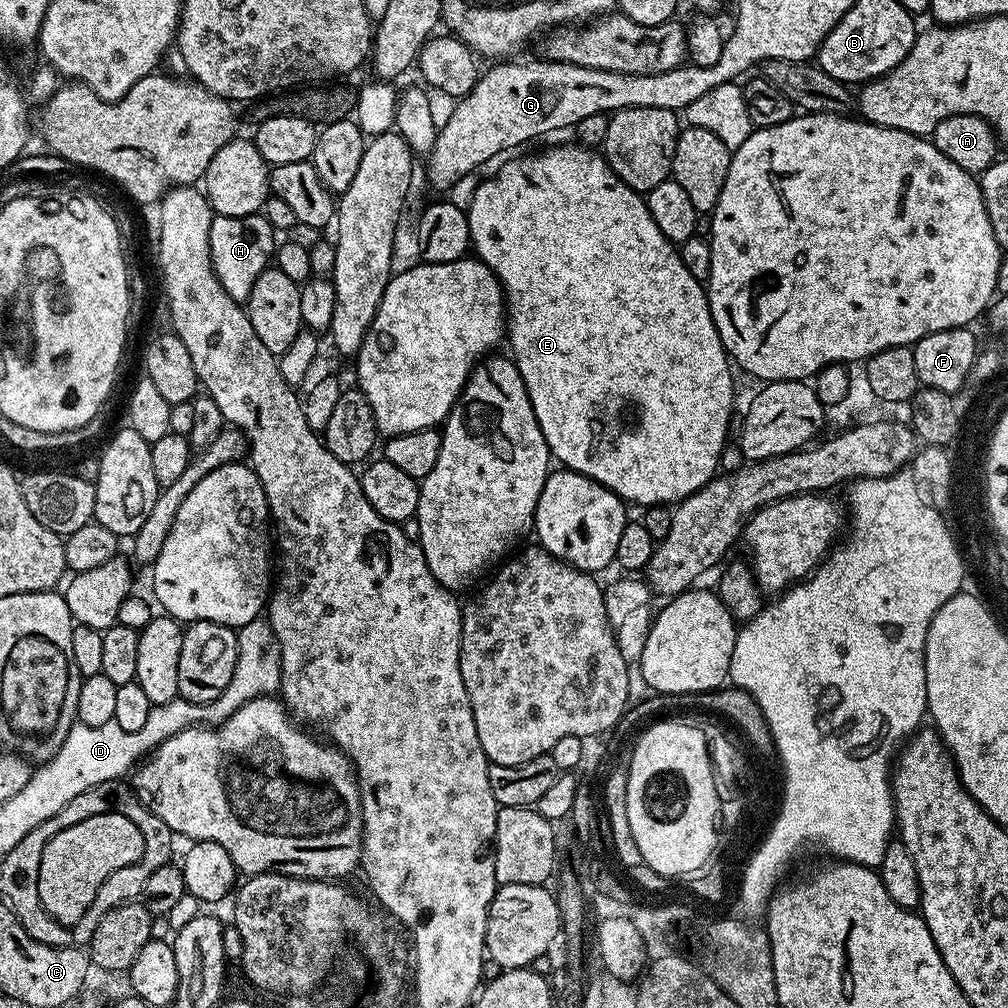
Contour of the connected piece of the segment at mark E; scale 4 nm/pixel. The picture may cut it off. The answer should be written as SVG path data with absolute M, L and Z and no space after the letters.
M579 143L560 144L533 156L520 156L504 164L488 181L477 183L472 201L466 209L470 226L470 248L478 259L500 280L506 301L506 344L512 347L511 359L516 361L530 398L538 426L548 443L549 453L561 460L565 469L581 472L597 480L629 505L672 506L694 494L717 475L720 455L728 440L728 423L732 420L732 403L736 388L728 369L730 357L725 352L718 330L712 321L705 285L690 274L680 257L677 245L670 243L658 230L658 222L648 209L647 199L635 192L614 174L599 151Z

